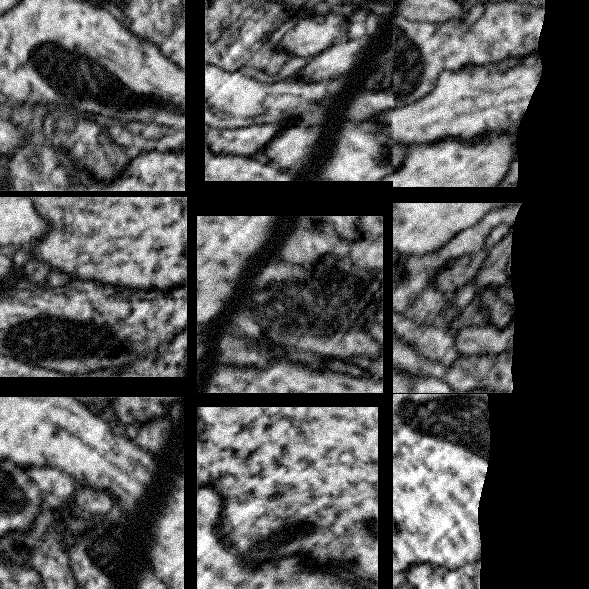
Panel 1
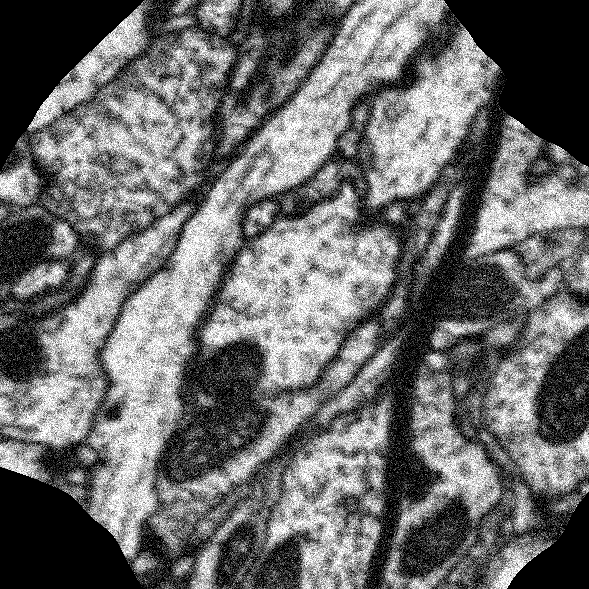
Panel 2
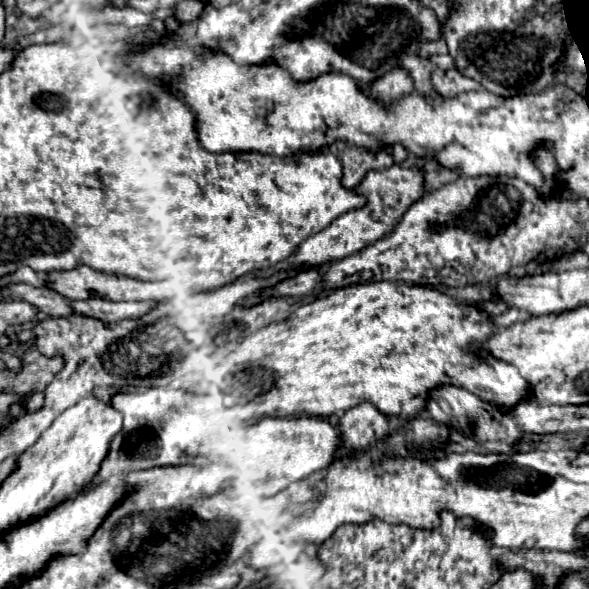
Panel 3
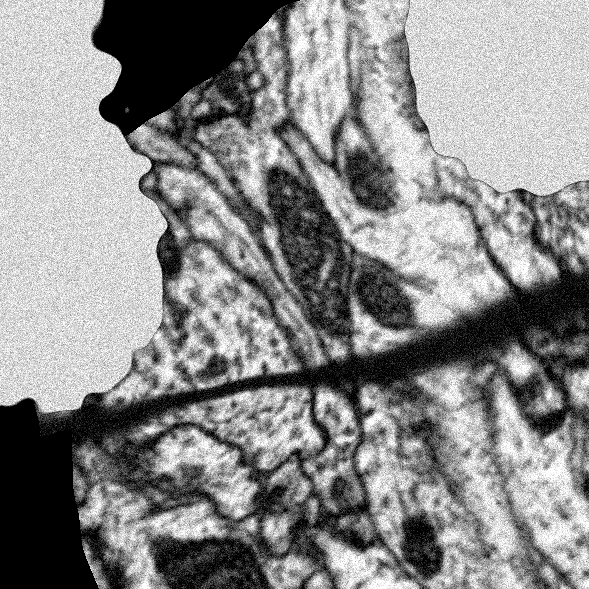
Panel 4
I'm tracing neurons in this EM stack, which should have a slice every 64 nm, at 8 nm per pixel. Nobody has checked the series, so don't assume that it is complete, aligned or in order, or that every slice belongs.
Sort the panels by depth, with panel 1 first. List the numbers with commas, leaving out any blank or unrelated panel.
1, 3, 4, 2

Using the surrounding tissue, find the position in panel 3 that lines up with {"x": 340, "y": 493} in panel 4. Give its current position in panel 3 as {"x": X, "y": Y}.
{"x": 420, "y": 175}

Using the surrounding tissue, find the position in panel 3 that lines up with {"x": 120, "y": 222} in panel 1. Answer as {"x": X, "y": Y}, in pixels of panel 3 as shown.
{"x": 431, "y": 342}

